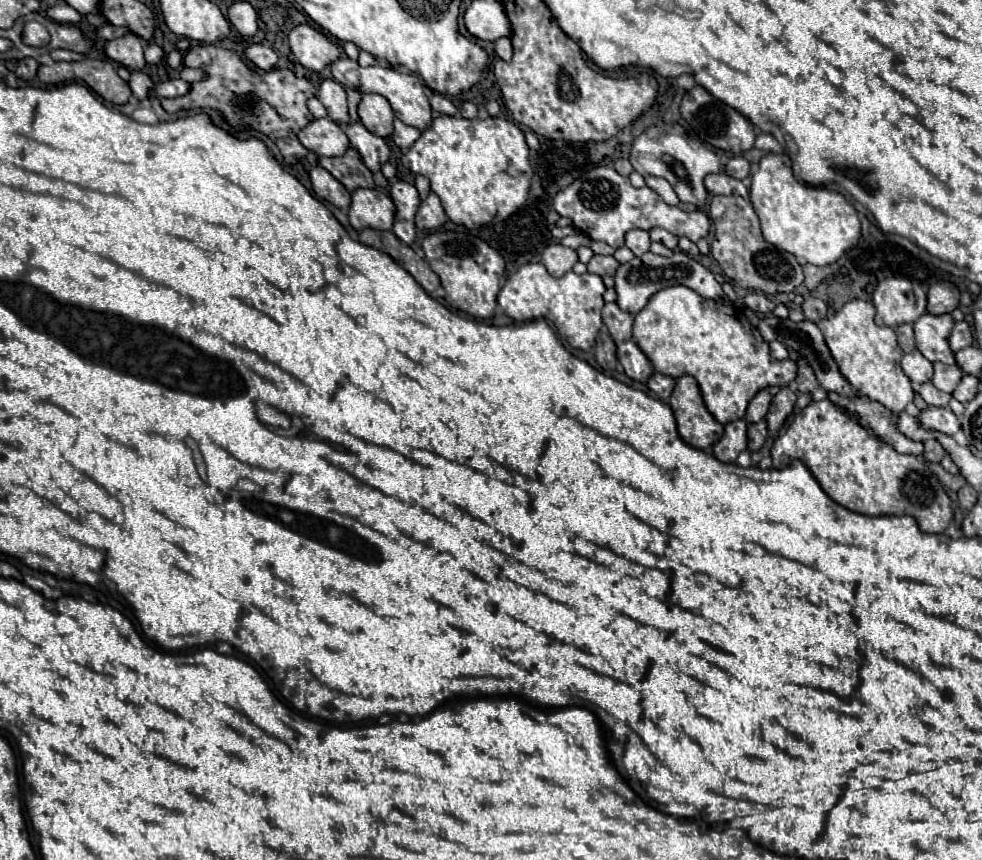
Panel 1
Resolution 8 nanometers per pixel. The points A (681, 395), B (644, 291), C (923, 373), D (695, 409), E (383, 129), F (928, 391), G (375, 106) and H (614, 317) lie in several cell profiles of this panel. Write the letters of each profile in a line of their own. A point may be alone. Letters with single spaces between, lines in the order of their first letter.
A D
B
C
E G
F
H

